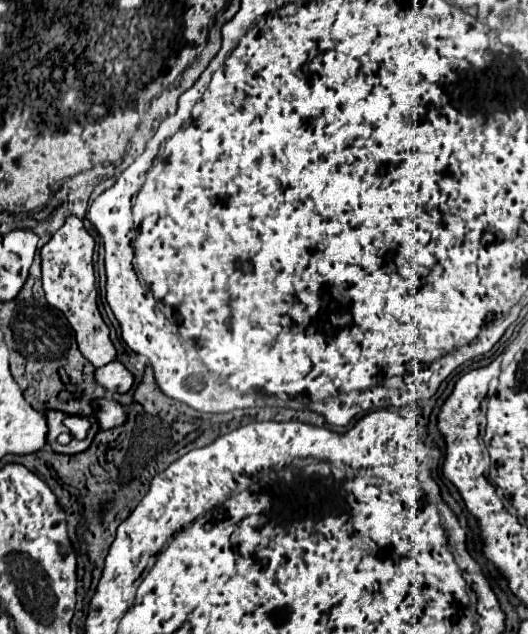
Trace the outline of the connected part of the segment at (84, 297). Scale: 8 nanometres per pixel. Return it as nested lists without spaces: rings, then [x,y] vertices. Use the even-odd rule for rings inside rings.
[[[69,216],[65,220],[65,226],[59,228],[53,234],[53,238],[41,248],[41,268],[43,268],[43,290],[47,302],[65,314],[67,322],[75,330],[75,340],[81,354],[95,368],[99,368],[115,360],[115,348],[109,340],[109,328],[97,310],[97,290],[95,290],[95,274],[91,262],[93,248],[95,240],[85,230],[83,222],[75,216]]]

